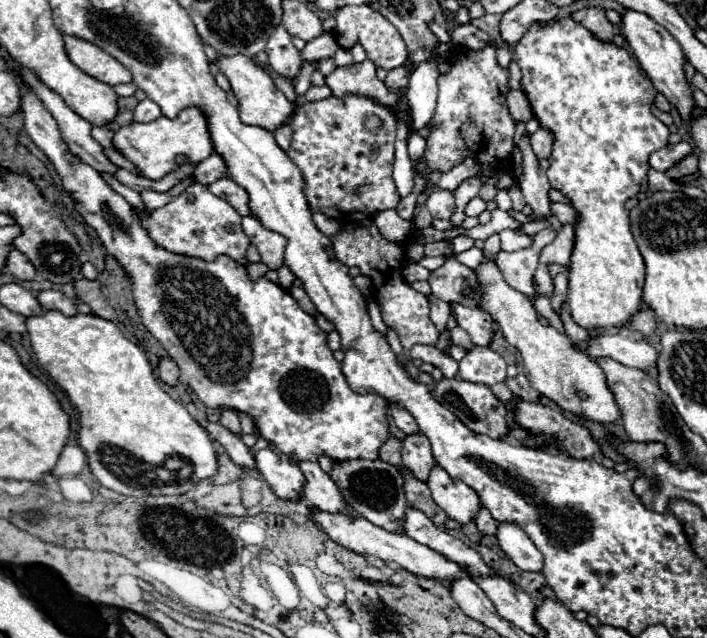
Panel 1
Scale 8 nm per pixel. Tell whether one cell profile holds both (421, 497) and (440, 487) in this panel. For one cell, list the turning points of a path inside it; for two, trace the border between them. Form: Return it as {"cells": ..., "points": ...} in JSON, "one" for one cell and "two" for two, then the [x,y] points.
{"cells":"two","points":[[428,483],[431,494],[433,495],[433,500],[435,500],[435,502],[442,508],[442,511],[445,511],[445,514],[448,516],[448,518]]}

